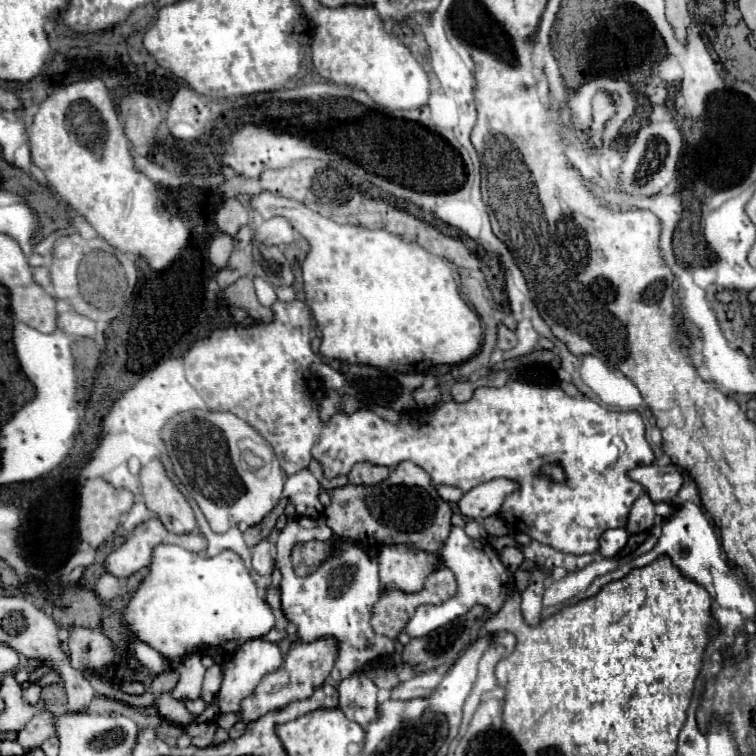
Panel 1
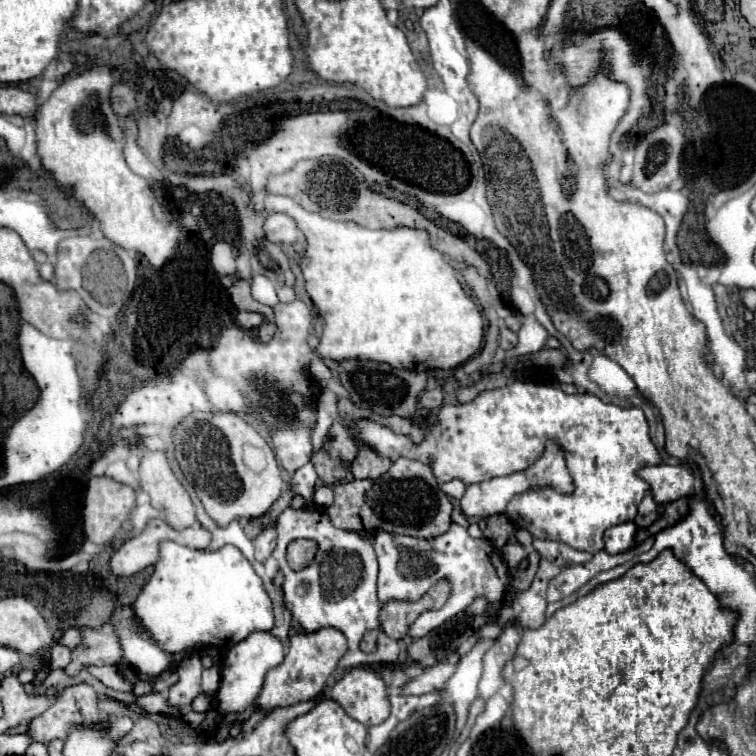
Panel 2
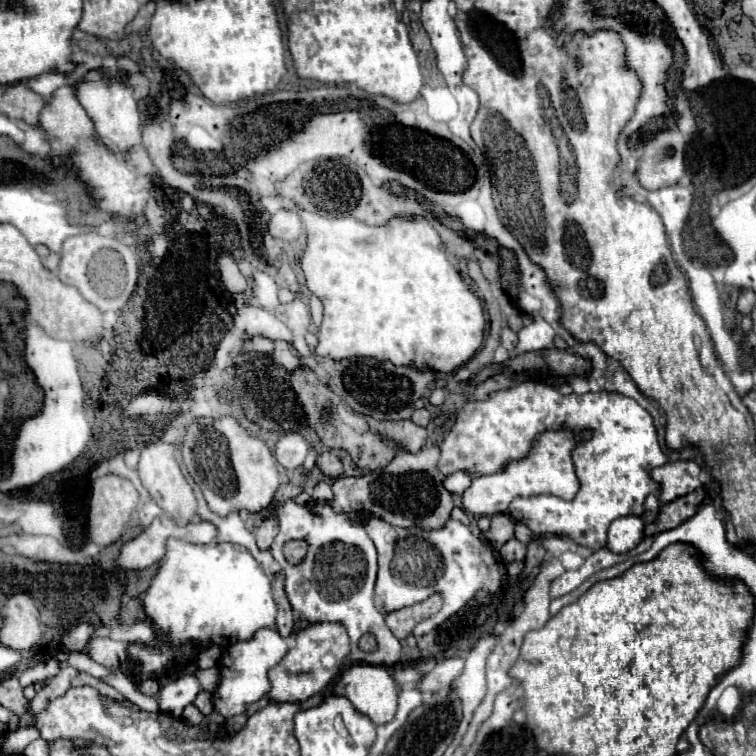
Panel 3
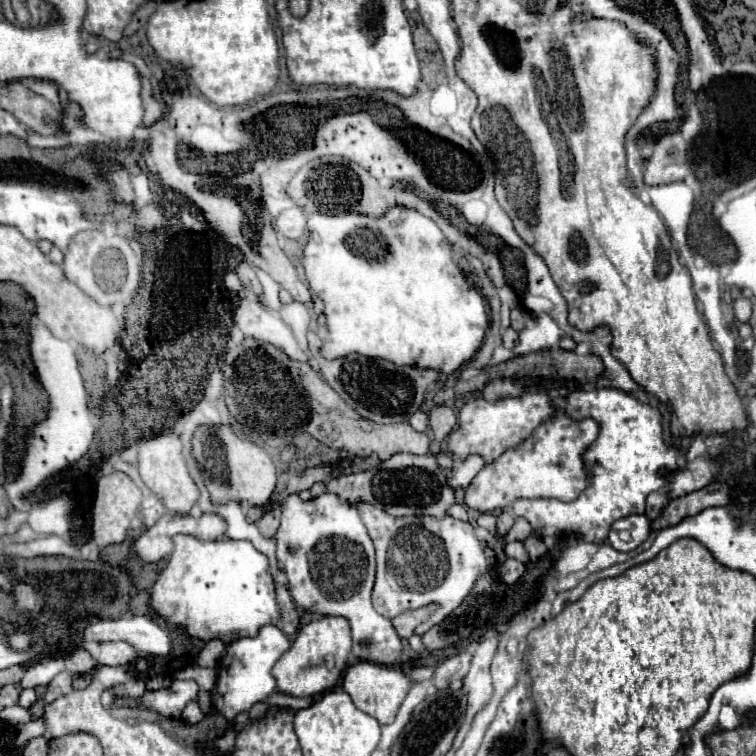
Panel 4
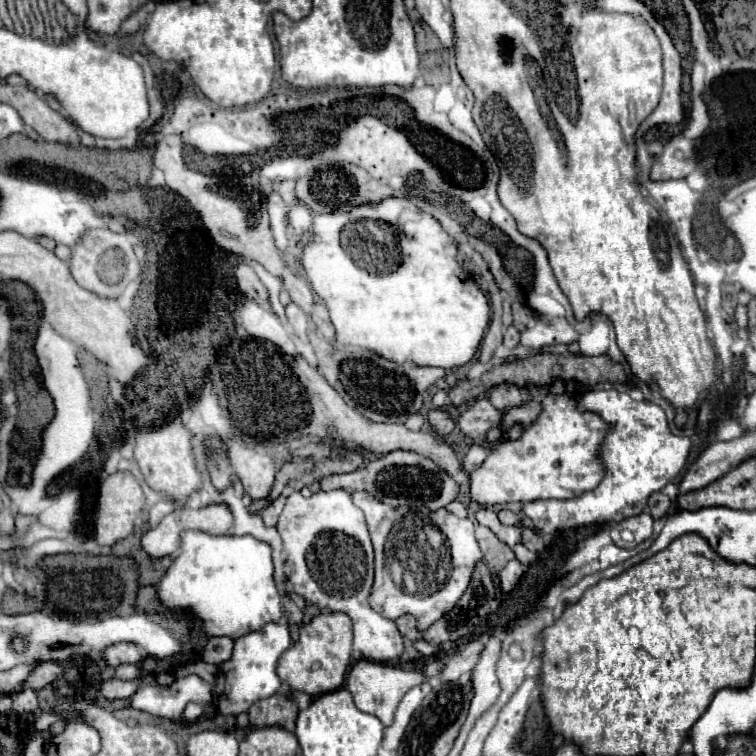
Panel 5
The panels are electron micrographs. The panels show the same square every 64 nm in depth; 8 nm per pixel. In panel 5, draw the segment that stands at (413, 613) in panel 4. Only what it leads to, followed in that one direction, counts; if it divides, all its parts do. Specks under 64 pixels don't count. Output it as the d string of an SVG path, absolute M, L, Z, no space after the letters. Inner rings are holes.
M410 614L400 616L400 618L396 620L396 626L398 626L398 630L400 630L404 636L408 636L410 640L422 640L422 632L416 628L416 618L414 618L414 616L410 616Z

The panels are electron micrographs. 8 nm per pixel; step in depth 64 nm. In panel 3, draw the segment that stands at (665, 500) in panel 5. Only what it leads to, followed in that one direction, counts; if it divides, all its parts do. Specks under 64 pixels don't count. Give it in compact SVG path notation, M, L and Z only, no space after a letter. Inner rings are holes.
M650 494L650 496L646 498L646 502L644 502L644 512L646 512L646 516L652 516L652 518L656 520L656 516L658 516L658 512L660 512L660 500L658 500L656 494Z

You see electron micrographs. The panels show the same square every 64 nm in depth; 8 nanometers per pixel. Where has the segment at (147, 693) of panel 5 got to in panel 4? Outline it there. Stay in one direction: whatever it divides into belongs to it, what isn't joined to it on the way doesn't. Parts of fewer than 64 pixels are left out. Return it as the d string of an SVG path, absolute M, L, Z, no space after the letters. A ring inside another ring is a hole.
M174 680L170 688L160 690L146 690L138 698L138 706L162 714L166 718L178 720L184 706L192 700L198 700L200 686L194 680Z

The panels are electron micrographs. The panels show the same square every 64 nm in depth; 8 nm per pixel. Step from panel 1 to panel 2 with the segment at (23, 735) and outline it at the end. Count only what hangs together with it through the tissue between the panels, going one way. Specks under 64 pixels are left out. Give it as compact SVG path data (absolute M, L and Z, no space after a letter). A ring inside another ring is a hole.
M76 684L58 694L54 704L30 722L28 734L48 744L68 734L72 726L108 726L108 716L98 710L98 694L88 684Z

